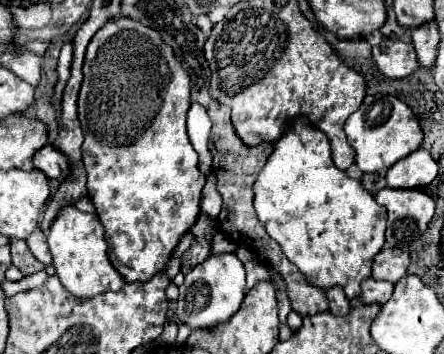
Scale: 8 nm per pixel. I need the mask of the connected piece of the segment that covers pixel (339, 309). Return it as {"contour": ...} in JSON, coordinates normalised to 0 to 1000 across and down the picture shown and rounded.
{"contour":[[[764,808],[736,814],[732,831],[736,831],[736,847],[741,847],[741,881],[745,881],[745,887],[764,887],[764,893],[782,887],[782,876],[786,876],[791,864],[786,864],[786,847],[782,847],[782,836],[773,831],[773,819],[764,819]]]}

